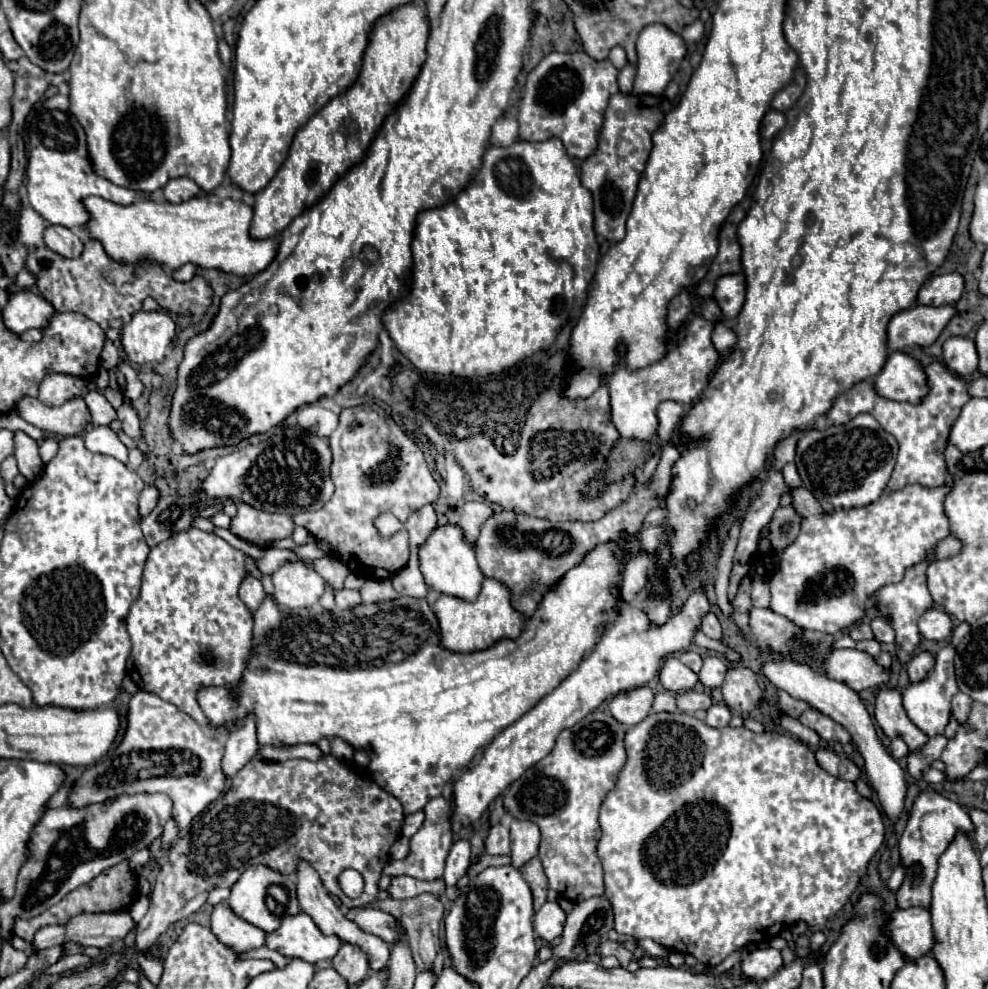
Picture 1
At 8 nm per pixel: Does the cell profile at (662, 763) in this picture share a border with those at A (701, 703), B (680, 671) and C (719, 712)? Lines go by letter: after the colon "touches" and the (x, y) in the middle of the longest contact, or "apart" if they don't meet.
A: touches (686, 712)
B: apart
C: touches (714, 727)

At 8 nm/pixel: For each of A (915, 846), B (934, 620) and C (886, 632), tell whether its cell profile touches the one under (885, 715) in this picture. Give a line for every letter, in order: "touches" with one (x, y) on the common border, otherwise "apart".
A: apart
B: apart
C: apart

